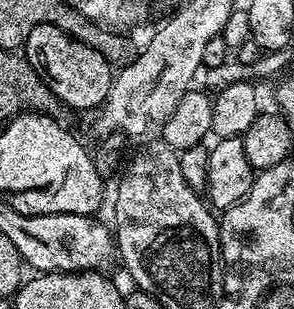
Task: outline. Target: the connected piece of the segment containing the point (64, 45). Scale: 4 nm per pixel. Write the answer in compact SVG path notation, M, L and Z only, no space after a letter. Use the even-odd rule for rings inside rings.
M42 24L29 30L25 45L25 59L37 70L49 90L59 99L60 105L71 108L98 109L107 99L113 79L113 65L97 50L74 40L69 34L57 30L57 26Z

